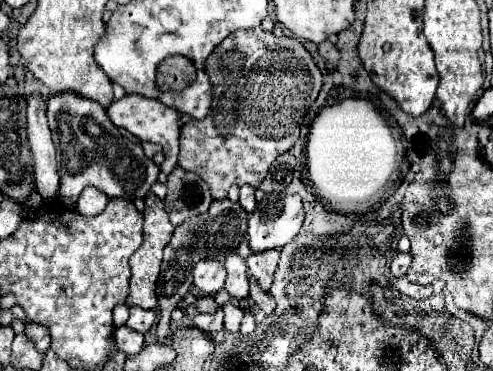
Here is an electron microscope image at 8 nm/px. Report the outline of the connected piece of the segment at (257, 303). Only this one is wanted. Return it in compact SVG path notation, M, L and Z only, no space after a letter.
M248 276L248 282L250 282L250 296L248 296L250 298L250 308L248 310L254 314L256 322L262 322L266 316L270 316L274 312L276 302L274 302L270 292L260 290L256 278Z

